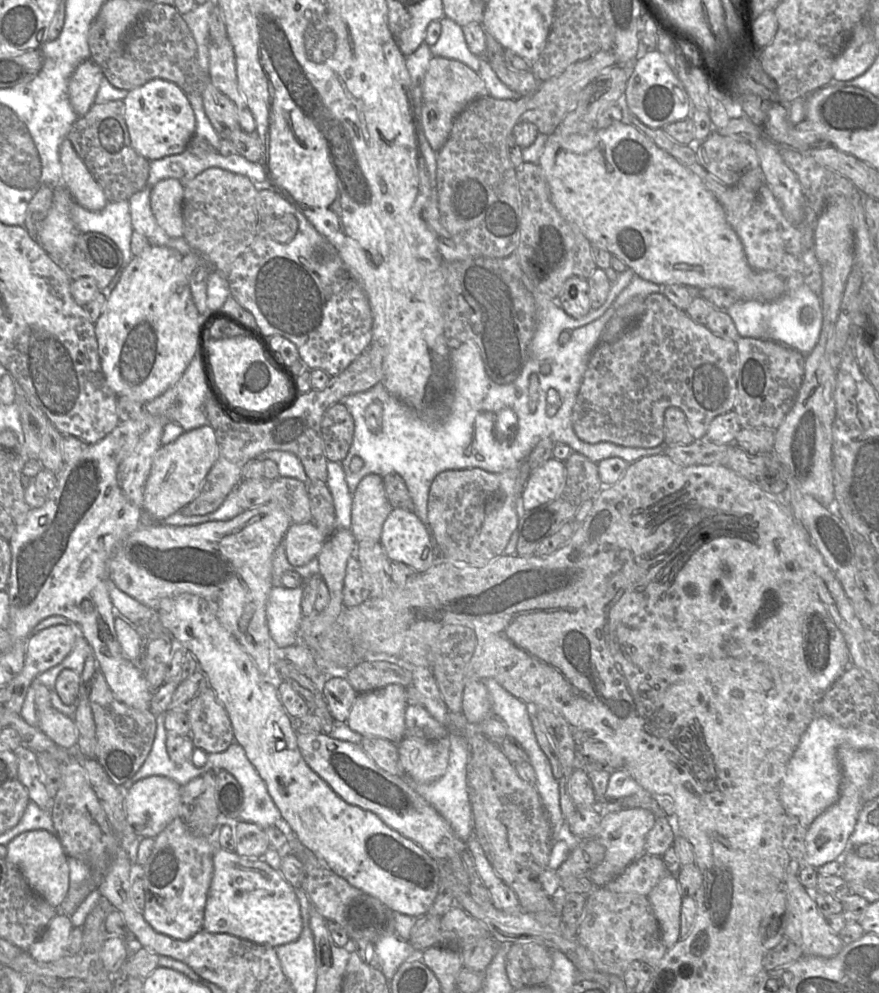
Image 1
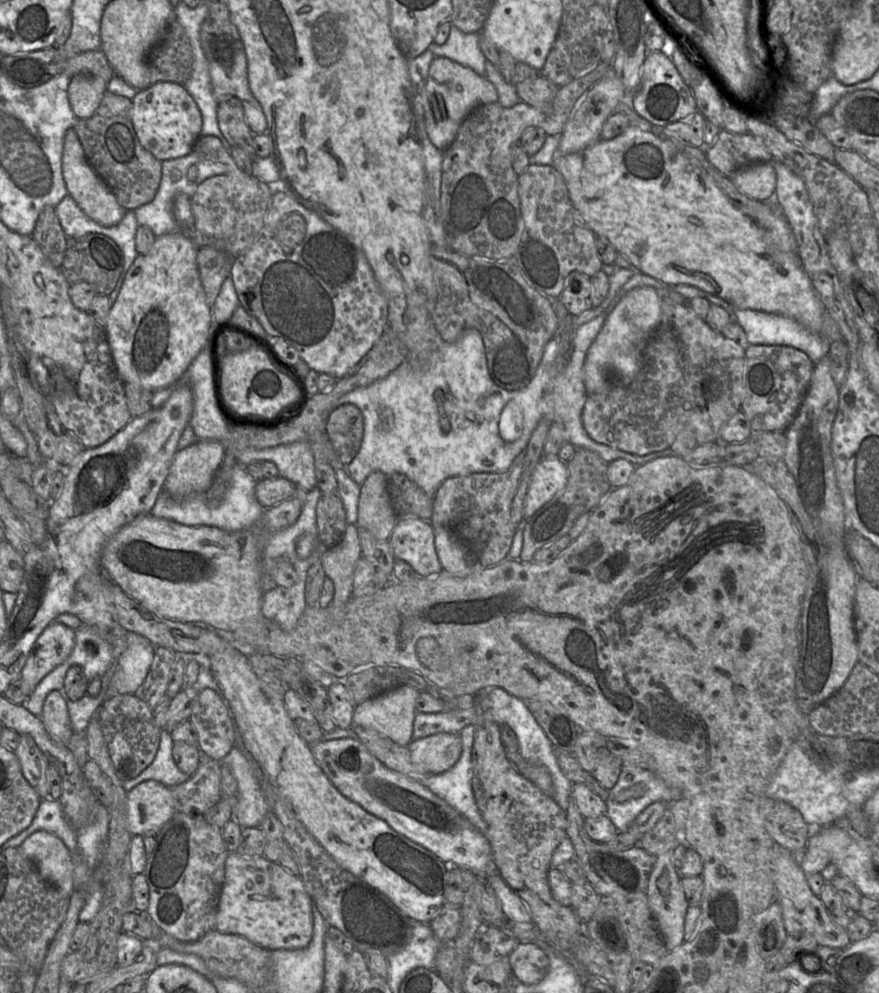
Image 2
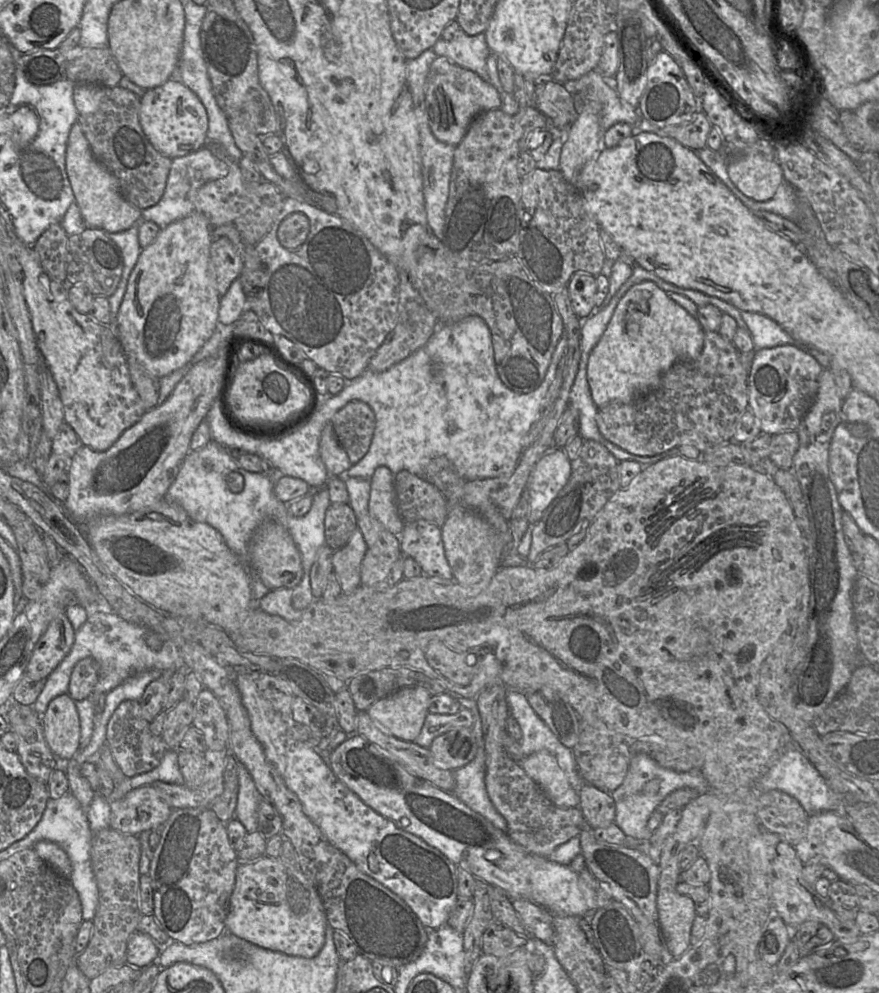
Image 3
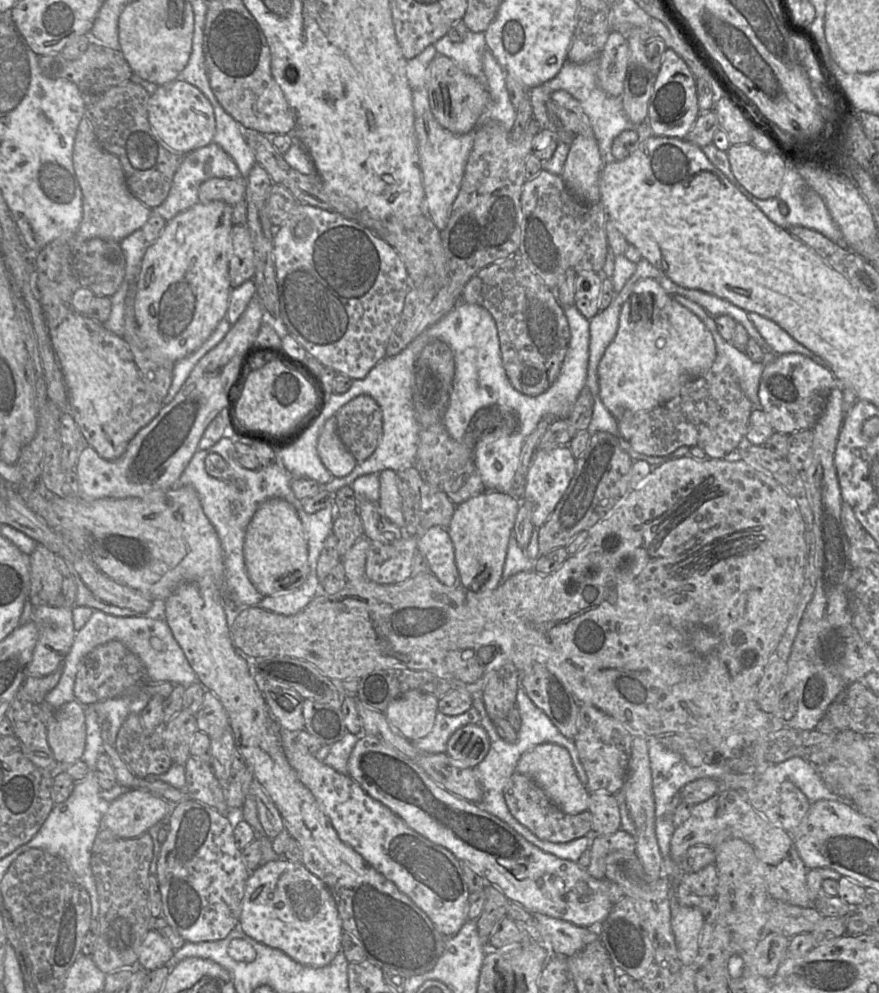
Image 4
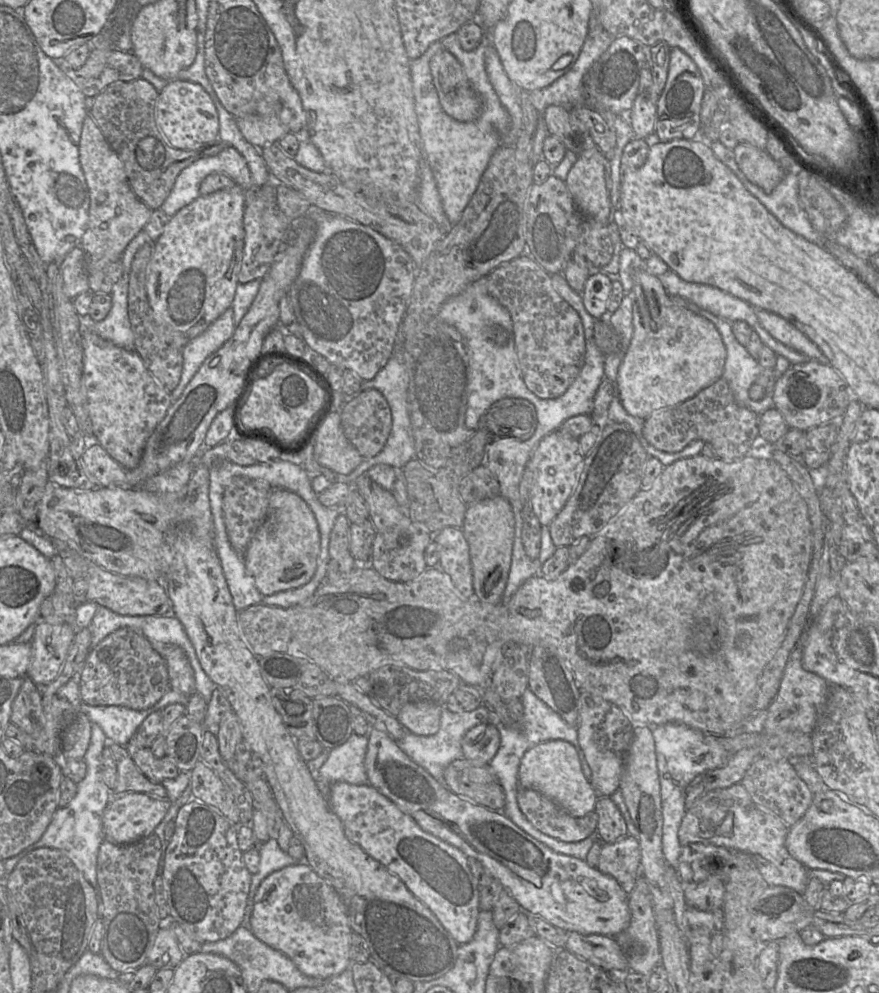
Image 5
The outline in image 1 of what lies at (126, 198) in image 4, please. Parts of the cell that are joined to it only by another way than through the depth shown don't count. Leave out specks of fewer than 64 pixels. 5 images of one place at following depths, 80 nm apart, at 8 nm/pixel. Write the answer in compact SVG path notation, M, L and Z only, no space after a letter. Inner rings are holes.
M68 138L60 146L60 162L63 184L79 205L90 211L100 211L109 203Z

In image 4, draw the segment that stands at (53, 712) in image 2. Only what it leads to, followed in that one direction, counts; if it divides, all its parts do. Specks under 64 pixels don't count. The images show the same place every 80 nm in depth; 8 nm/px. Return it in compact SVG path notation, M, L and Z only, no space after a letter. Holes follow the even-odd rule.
M74 700L55 708L47 724L47 740L60 765L82 759L86 746L86 720L81 703Z

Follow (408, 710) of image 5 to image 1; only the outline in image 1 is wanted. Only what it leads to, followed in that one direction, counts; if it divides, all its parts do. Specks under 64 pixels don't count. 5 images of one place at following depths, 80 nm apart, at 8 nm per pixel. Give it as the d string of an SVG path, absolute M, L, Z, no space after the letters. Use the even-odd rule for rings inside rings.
M391 684L384 688L360 693L350 710L346 725L354 732L364 736L384 738L398 744L407 733L405 709L407 707L405 687Z

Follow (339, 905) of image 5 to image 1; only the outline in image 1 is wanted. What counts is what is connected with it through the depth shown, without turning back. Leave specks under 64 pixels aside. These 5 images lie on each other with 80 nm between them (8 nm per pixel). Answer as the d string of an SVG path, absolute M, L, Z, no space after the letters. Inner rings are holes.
M217 847L213 874L204 909L203 930L227 933L271 947L296 941L302 932L302 918L295 889L263 858L238 855Z

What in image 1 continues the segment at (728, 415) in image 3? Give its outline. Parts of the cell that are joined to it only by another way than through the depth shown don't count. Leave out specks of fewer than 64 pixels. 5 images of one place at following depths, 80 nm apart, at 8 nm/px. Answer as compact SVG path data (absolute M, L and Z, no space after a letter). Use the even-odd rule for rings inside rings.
M653 293L644 299L645 309L642 315L613 341L601 341L591 352L583 375L581 386L572 412L572 427L577 437L586 443L613 443L634 448L654 448L664 443L664 415L670 407L680 409L687 420L689 431L695 440L705 440L712 420L733 410L736 397L735 371L738 365L738 348L736 342L720 337L705 325L694 322L684 310L675 306L665 295Z

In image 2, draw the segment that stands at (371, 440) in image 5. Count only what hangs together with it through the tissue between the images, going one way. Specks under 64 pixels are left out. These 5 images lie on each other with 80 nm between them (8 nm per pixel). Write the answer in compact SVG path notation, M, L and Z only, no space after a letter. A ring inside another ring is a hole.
M353 404L334 408L326 420L327 436L343 465L349 464L357 455L364 434L361 411Z

